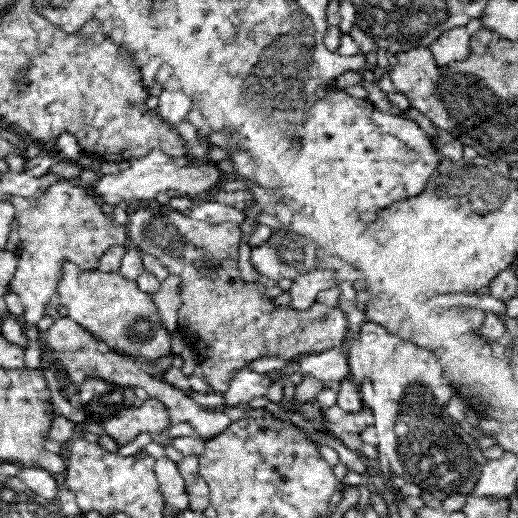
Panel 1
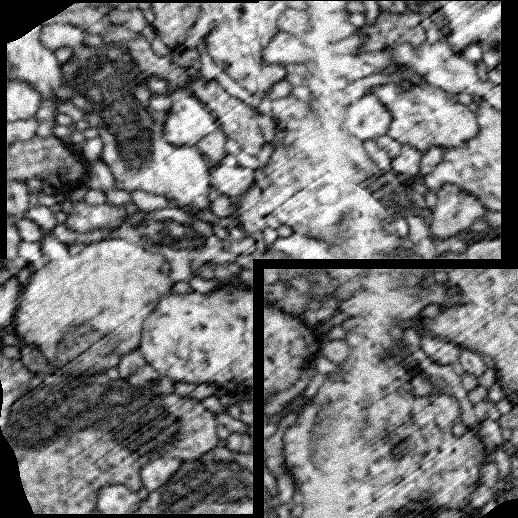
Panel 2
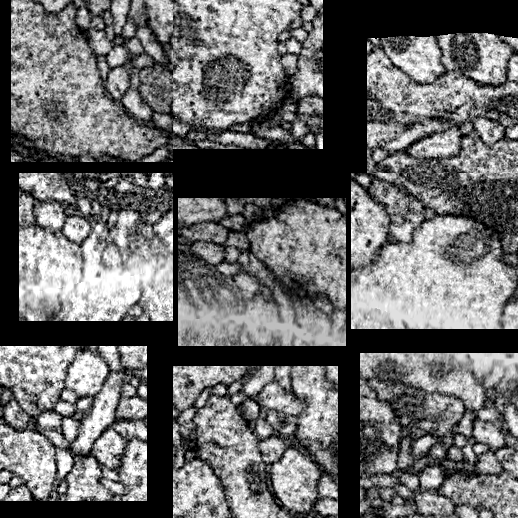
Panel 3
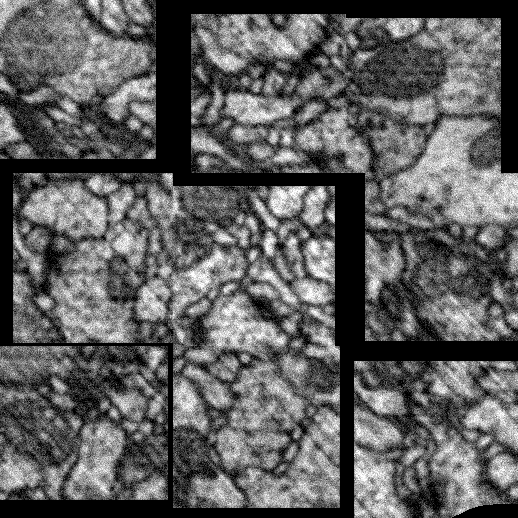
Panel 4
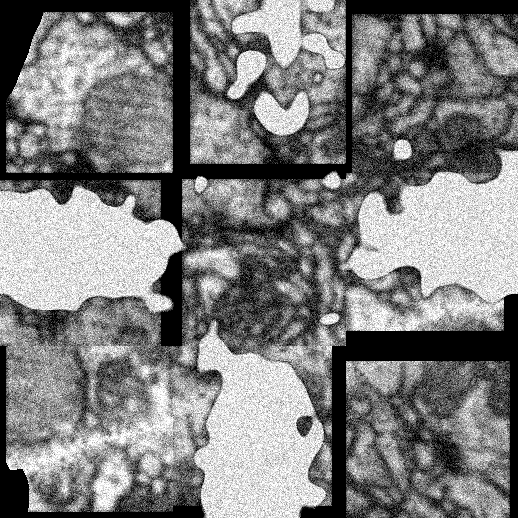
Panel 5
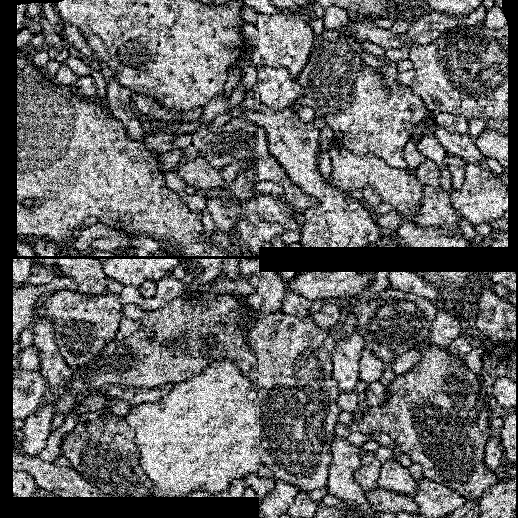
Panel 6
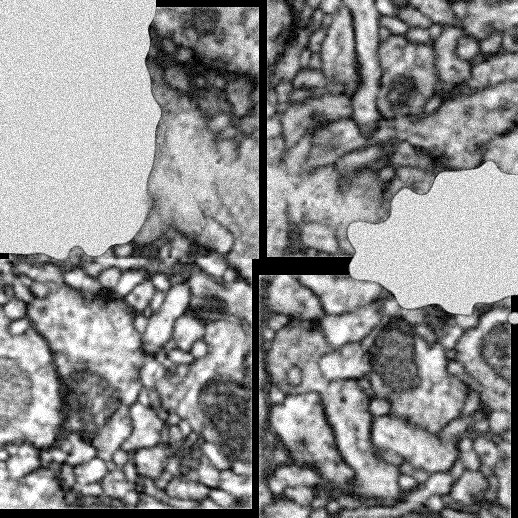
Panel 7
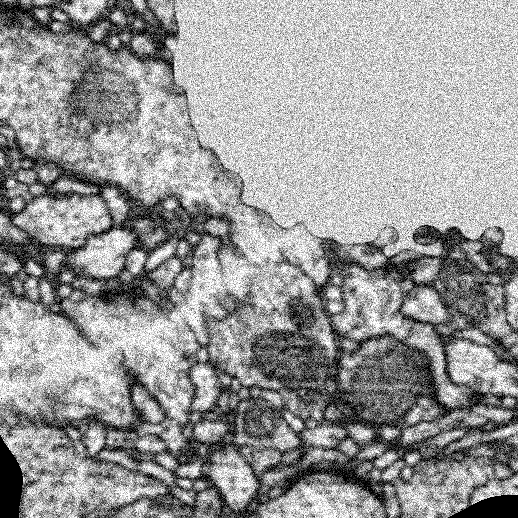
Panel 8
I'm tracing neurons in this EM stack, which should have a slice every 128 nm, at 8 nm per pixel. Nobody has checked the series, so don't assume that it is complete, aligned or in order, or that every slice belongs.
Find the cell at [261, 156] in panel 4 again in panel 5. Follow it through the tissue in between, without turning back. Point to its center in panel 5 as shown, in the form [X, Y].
[332, 215]

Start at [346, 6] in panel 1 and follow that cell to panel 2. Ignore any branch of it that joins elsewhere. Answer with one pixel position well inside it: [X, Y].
[271, 448]

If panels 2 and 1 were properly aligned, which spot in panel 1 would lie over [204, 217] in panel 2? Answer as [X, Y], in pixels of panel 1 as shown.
[366, 302]

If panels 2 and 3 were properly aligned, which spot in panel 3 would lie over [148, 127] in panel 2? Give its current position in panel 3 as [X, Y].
[329, 482]

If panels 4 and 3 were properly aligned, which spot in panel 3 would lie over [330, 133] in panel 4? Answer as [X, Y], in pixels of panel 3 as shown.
[294, 243]

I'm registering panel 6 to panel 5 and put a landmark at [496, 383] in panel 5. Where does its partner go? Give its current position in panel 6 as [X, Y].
[377, 70]

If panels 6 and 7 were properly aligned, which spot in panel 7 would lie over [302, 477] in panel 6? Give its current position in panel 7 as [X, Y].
[95, 443]

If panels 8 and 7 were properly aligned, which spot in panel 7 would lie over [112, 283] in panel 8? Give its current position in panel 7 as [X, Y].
[84, 301]

